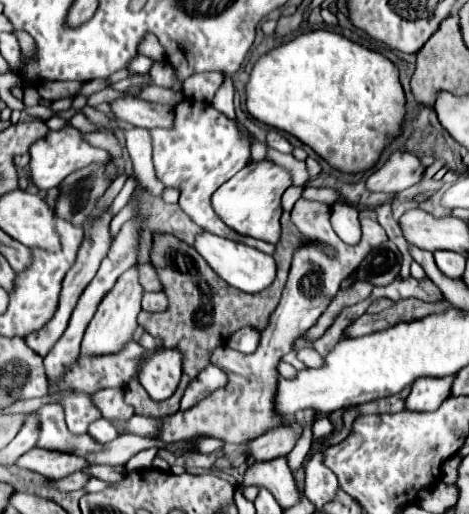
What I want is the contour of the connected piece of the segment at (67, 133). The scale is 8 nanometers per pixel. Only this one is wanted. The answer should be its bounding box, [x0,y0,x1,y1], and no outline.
[29,125,110,191]

